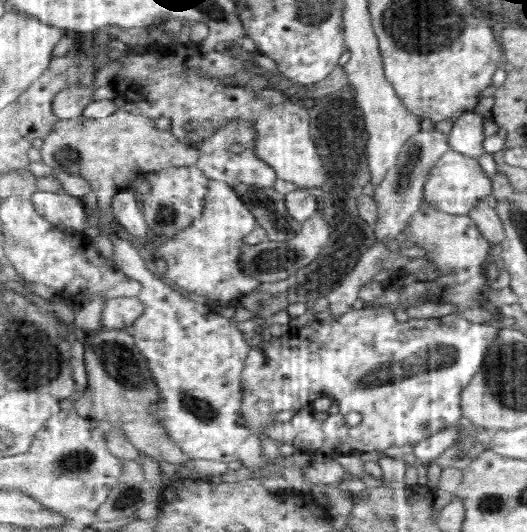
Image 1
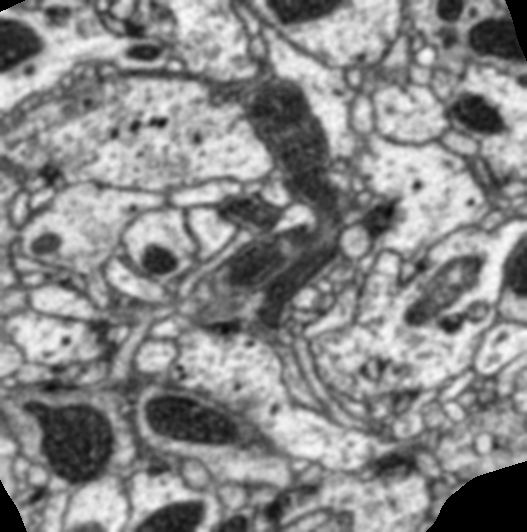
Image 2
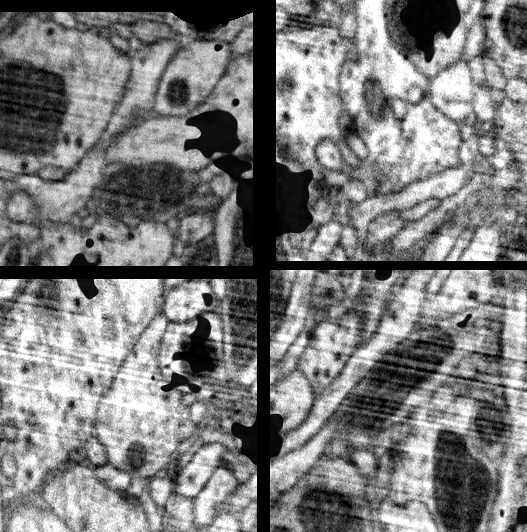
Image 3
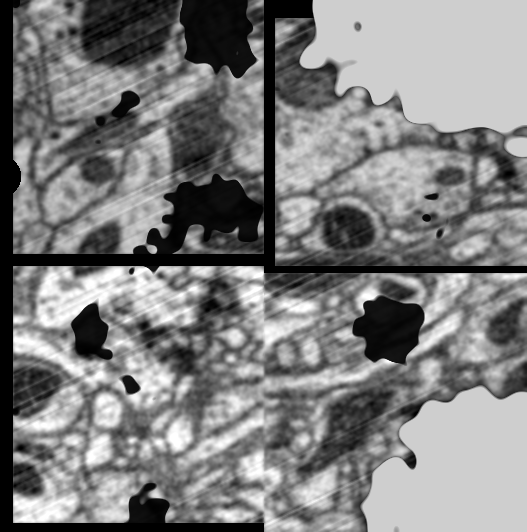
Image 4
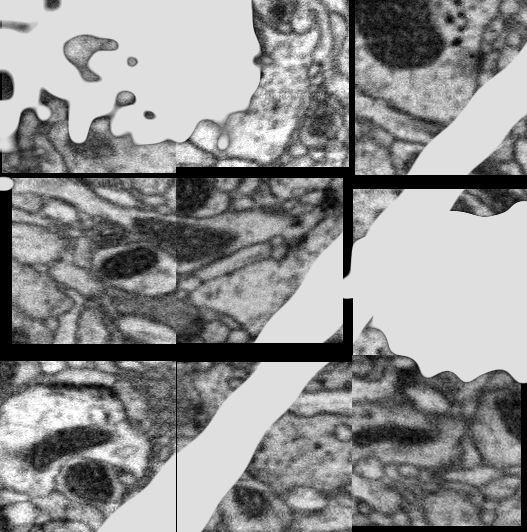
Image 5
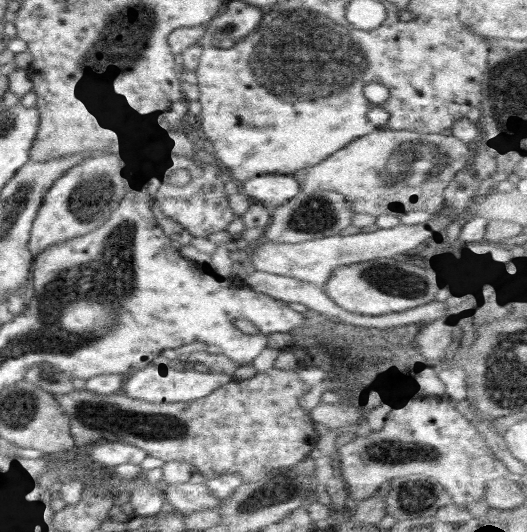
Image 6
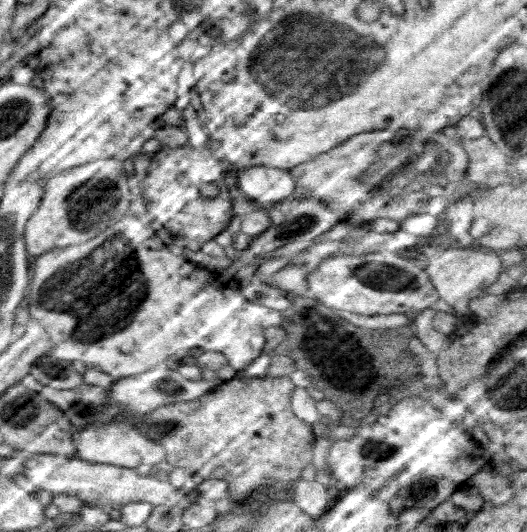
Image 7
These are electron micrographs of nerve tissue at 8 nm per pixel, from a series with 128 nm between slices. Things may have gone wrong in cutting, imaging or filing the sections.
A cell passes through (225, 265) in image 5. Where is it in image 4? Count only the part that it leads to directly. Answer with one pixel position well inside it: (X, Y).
(242, 270)

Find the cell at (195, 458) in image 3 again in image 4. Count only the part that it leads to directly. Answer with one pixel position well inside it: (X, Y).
(466, 249)

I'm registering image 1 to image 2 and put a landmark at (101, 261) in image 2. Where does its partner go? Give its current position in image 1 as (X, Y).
(117, 195)

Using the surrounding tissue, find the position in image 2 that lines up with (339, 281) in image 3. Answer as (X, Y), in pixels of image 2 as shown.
(285, 333)

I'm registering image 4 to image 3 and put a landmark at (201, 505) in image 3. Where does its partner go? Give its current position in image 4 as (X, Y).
(505, 244)

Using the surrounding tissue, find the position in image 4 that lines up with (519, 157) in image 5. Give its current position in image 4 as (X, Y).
(40, 131)

